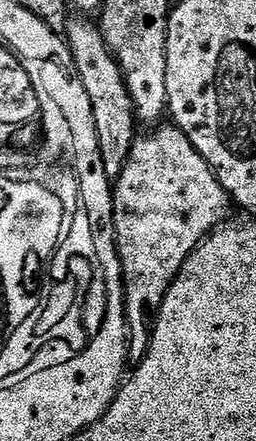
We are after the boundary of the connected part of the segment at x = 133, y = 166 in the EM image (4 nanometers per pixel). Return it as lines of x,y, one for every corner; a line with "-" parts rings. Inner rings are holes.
156,127
148,136
140,135
131,148
129,158
113,184
115,197
115,246
119,249
119,265
123,271
123,311
127,314
127,362
137,366
149,350
151,329
165,302
169,286
177,278
181,266
200,242
228,219
233,201
216,178
215,172
201,158
181,129

